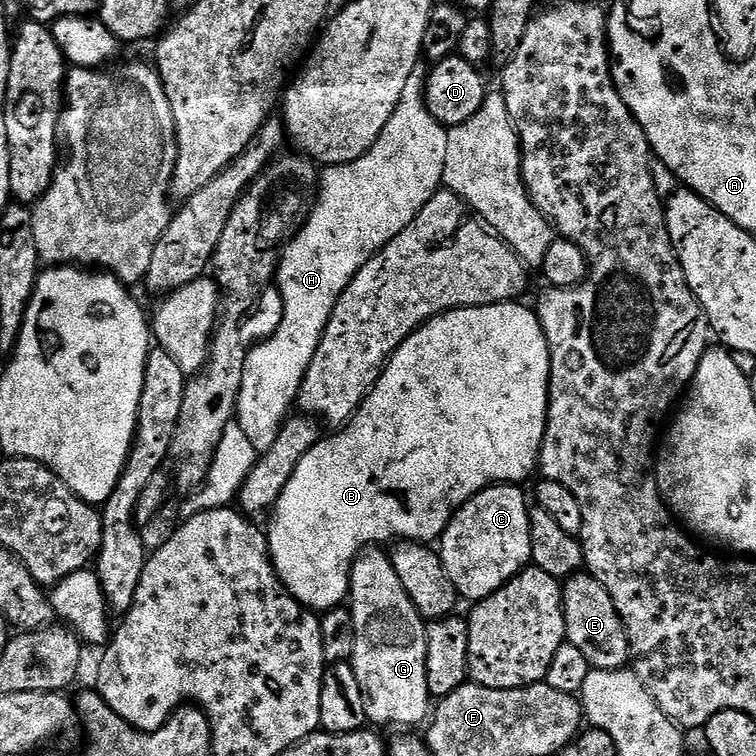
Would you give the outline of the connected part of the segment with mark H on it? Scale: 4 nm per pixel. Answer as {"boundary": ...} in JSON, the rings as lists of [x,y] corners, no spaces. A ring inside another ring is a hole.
{"boundary":[[[420,74],[408,79],[394,114],[390,114],[390,122],[386,122],[378,142],[374,142],[374,146],[370,146],[362,158],[349,164],[333,164],[319,173],[316,203],[308,213],[308,221],[282,249],[278,284],[280,280],[280,300],[284,303],[284,313],[272,336],[254,345],[248,353],[243,353],[242,386],[236,399],[234,417],[243,433],[250,438],[254,450],[260,454],[274,446],[280,427],[289,419],[291,412],[288,411],[297,403],[306,370],[310,370],[310,362],[314,362],[314,354],[322,342],[334,306],[346,286],[350,286],[358,270],[362,270],[362,266],[366,266],[366,262],[370,262],[370,258],[379,254],[391,240],[398,238],[398,234],[402,234],[402,230],[406,230],[406,226],[418,218],[422,206],[426,206],[426,202],[441,191],[448,129],[437,122],[434,114],[430,114],[428,104],[424,101],[424,82],[425,77]]]}

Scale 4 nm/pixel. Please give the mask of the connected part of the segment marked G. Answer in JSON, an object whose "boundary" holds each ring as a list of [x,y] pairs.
{"boundary":[[[369,546],[352,563],[352,573],[347,591],[350,593],[350,611],[354,622],[354,654],[350,661],[358,686],[362,686],[362,698],[371,723],[397,724],[397,729],[412,730],[415,724],[423,725],[430,716],[430,697],[426,682],[426,634],[428,624],[418,614],[410,594],[398,579],[391,555],[383,547]]]}

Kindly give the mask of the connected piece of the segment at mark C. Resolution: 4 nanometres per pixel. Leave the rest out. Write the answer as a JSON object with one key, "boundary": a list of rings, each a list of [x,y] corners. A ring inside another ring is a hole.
{"boundary":[[[494,484],[483,488],[473,500],[464,503],[446,526],[438,541],[440,561],[457,593],[468,602],[485,600],[498,591],[503,584],[514,579],[519,572],[529,567],[532,558],[532,535],[530,534],[530,500],[524,497],[523,487],[514,484]]]}

